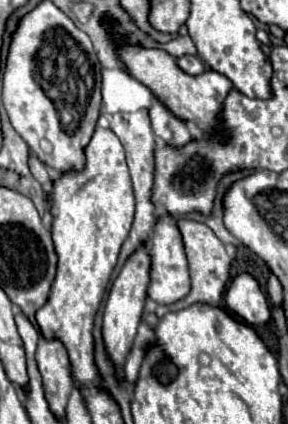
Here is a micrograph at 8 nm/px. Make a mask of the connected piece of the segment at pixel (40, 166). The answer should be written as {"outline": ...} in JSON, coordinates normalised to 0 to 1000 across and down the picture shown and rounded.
{"outline":[[[104,361],[104,375],[97,375],[97,389],[104,389],[104,403],[111,403],[111,413],[153,436],[153,432],[174,432],[174,413],[167,413],[167,399],[160,399],[160,389],[118,366],[118,361]]]}

